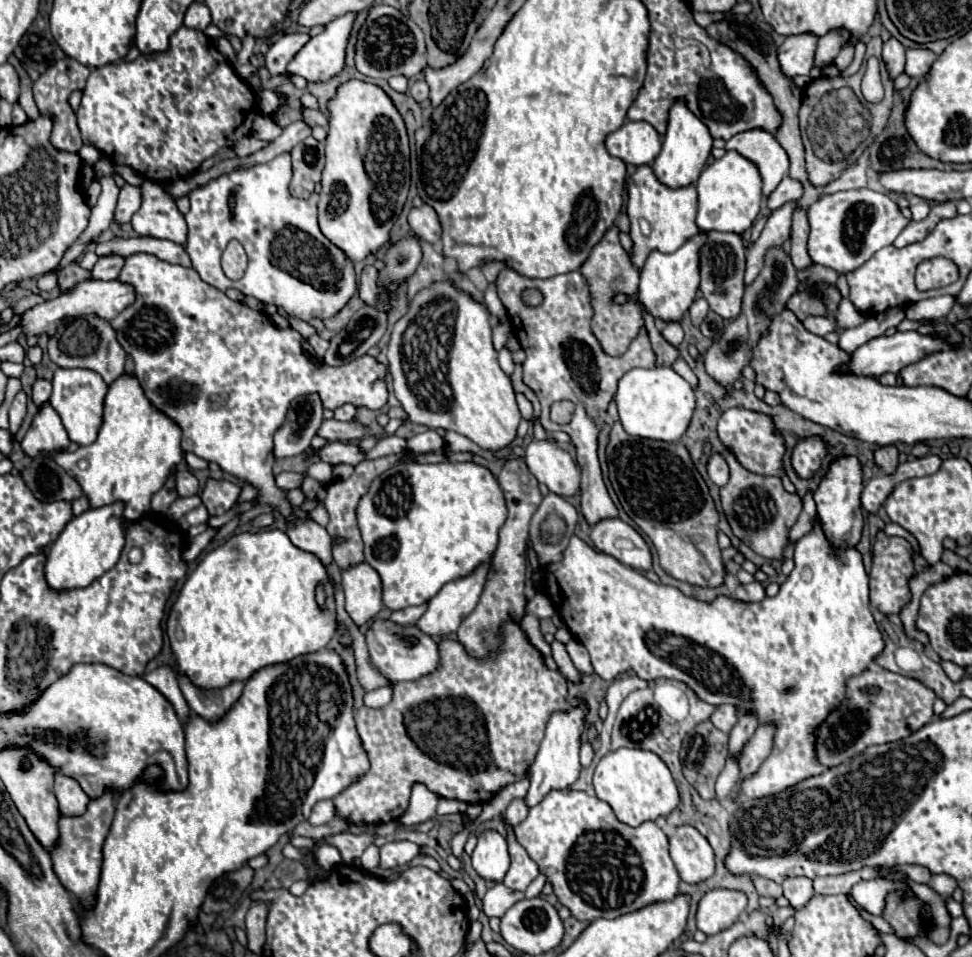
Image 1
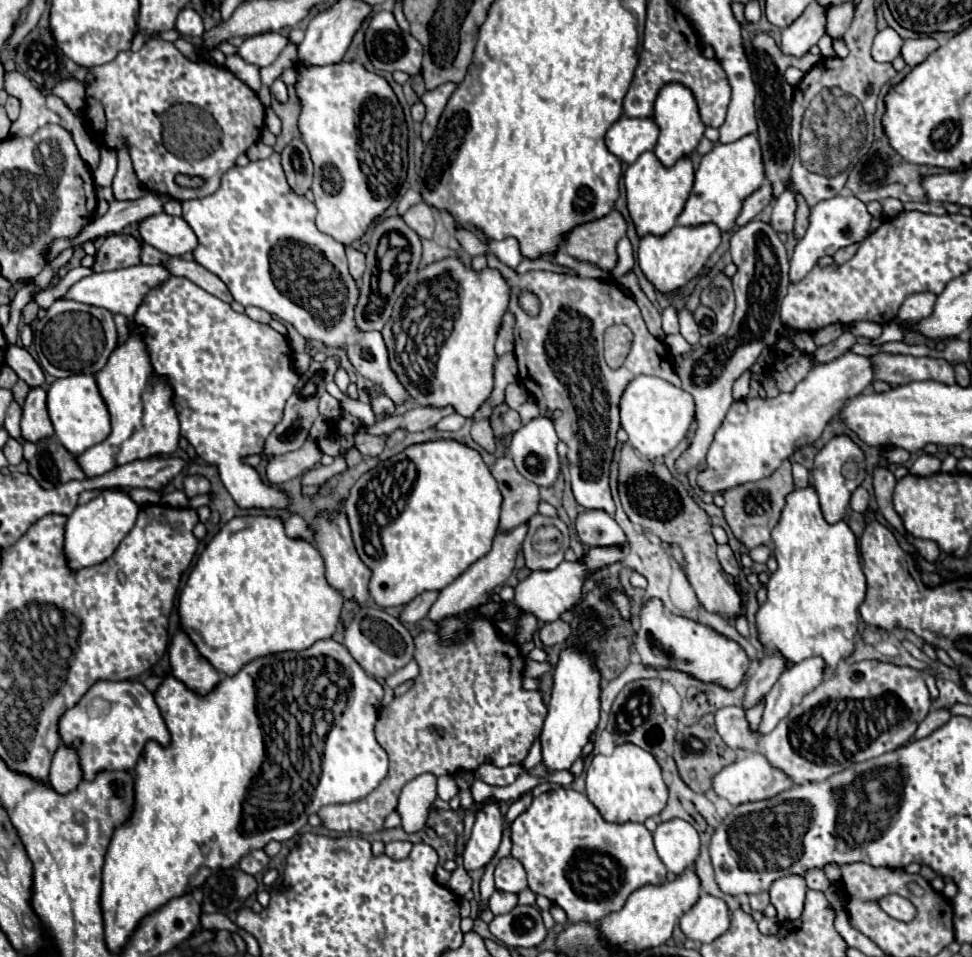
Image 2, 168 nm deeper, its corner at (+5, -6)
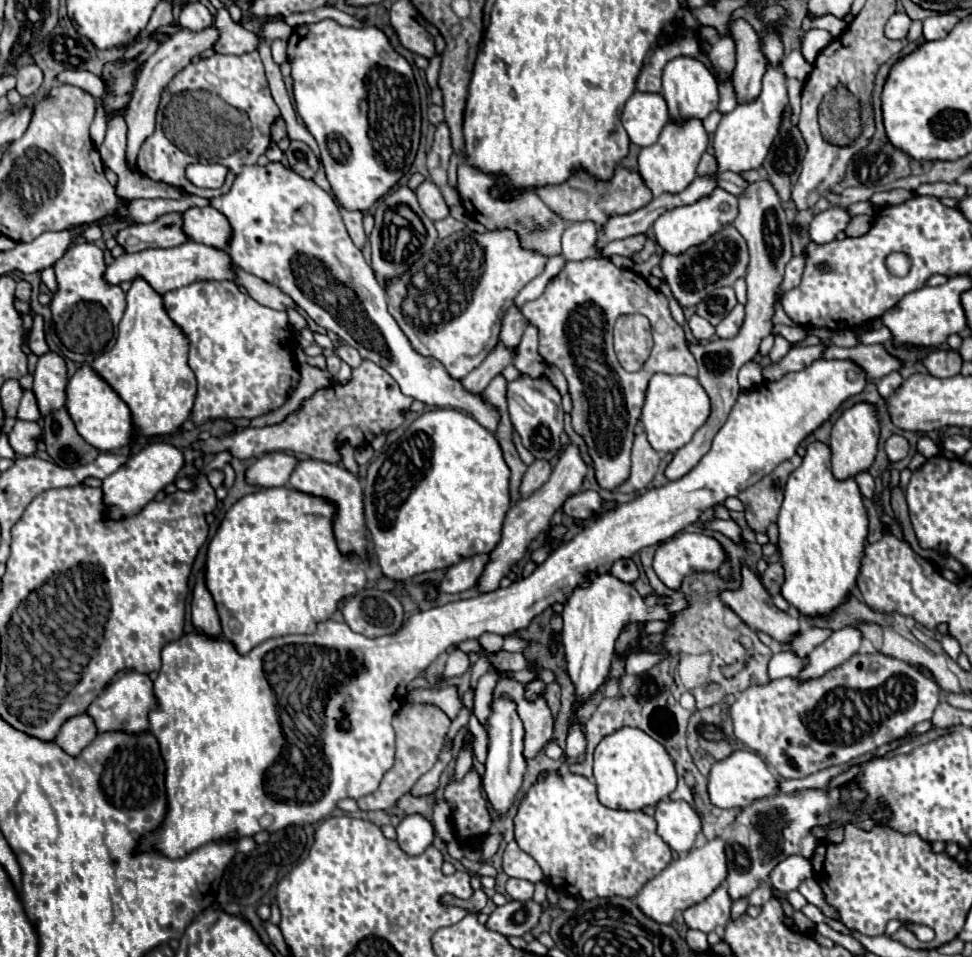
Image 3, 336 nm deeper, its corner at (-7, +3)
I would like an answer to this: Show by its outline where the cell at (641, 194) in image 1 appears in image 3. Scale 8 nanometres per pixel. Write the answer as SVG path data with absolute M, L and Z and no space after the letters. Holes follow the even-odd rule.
M672 122L660 132L656 144L642 148L638 156L638 172L644 184L652 190L652 196L660 194L678 194L682 192L694 178L700 156L706 152L708 134L702 128L702 122L684 122L684 126L672 126Z

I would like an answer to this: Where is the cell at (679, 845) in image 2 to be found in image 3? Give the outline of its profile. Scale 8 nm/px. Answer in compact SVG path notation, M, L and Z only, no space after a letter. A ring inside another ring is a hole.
M662 800L656 804L654 818L660 838L678 854L690 852L696 836L702 832L702 820L688 802Z

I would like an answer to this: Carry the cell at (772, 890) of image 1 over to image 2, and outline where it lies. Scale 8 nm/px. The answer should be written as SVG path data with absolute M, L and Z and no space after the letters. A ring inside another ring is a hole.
M766 891L764 893L756 893L756 895L750 897L750 907L754 911L764 911L768 907L768 903L770 903L770 897L768 897Z

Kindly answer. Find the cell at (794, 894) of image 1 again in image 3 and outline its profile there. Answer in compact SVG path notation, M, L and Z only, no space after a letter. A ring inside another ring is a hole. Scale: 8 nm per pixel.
M786 858L784 862L780 862L780 866L776 866L776 870L772 870L770 882L774 884L776 890L786 894L786 892L798 890L798 886L808 878L814 878L814 868L810 860Z

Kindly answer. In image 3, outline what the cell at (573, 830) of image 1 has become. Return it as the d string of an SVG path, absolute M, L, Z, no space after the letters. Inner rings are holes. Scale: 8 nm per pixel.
M568 772L566 776L548 774L544 782L532 784L514 818L514 834L518 846L528 852L542 868L546 884L550 884L558 892L566 890L570 896L582 900L610 896L634 898L640 892L640 886L660 874L660 870L664 870L672 860L672 850L658 836L656 820L652 816L644 814L642 810L626 812L602 806L596 794L596 784L572 772Z

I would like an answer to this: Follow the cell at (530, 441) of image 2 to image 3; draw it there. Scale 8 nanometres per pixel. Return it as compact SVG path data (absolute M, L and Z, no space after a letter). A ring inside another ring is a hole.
M522 376L516 382L508 384L508 412L514 424L514 430L520 434L524 448L536 458L554 462L562 454L560 434L564 432L564 410L560 404L558 390L550 384L548 378L532 380Z

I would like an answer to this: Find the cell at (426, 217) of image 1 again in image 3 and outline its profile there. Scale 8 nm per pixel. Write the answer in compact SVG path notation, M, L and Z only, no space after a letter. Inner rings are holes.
M426 180L424 184L420 184L418 190L416 190L416 196L418 196L418 202L420 202L424 214L426 214L432 222L444 220L444 218L450 214L448 204L444 202L442 192L440 192L440 188L438 188L434 182L428 182L428 180Z

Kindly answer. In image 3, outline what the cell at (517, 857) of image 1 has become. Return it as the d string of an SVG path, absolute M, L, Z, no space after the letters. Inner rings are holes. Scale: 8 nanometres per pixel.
M514 840L508 842L508 846L504 850L502 868L510 878L522 878L528 882L540 882L544 878L536 860L532 856L528 856L524 850L520 850Z

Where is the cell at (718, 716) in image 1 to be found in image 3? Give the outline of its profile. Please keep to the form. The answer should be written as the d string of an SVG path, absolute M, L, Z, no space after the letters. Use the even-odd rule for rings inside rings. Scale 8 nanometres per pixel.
M854 654L848 662L830 670L816 682L796 682L796 678L782 678L764 686L750 686L736 696L730 706L734 736L748 748L766 758L766 762L782 778L806 778L824 768L844 764L858 758L890 740L902 738L918 722L930 720L940 700L936 680L918 666L886 656L886 654Z

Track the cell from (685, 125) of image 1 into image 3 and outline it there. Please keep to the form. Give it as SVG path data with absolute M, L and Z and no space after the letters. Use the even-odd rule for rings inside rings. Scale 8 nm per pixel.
M674 58L666 64L664 68L664 76L662 76L662 96L668 104L668 112L670 112L670 120L672 122L680 122L680 120L704 120L710 112L714 112L718 108L718 84L716 78L710 74L710 70L694 60L694 58Z

